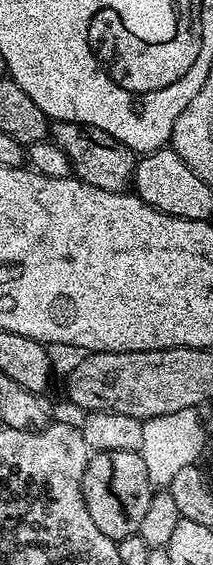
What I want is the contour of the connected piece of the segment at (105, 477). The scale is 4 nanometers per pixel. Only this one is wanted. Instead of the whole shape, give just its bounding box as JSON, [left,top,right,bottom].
[83,452,152,539]

